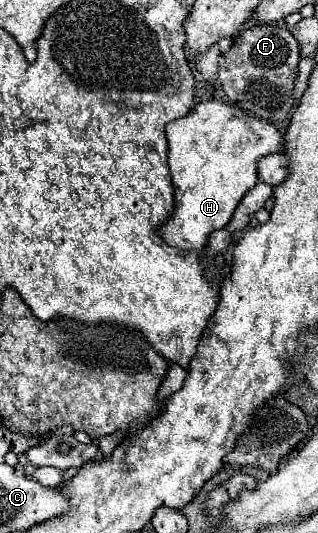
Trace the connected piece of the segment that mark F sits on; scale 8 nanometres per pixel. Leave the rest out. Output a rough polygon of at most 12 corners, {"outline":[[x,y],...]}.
{"outline":[[243,29],[219,57],[229,101],[279,123],[295,107],[299,47]]}

